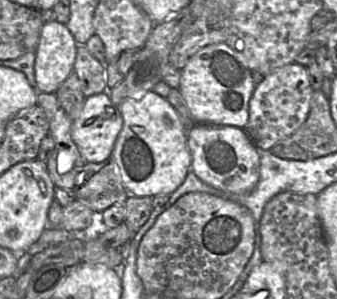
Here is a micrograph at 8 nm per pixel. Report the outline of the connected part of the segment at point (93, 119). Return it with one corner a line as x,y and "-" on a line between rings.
102,92
86,98
79,117
73,121
71,136
88,163
101,163
111,157
122,126
123,118
119,107

